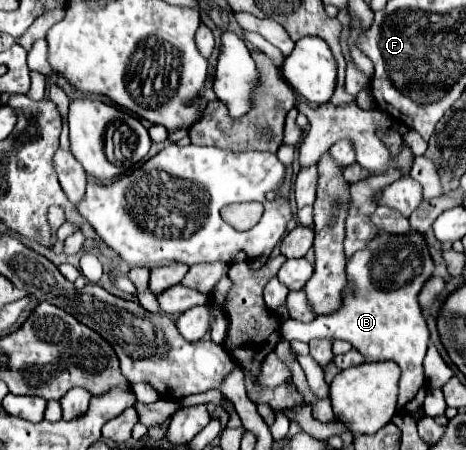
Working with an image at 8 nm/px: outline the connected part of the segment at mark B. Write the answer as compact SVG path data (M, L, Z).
M409 230L407 234L379 232L367 242L367 248L355 252L347 260L347 288L343 304L331 314L317 316L313 322L287 320L281 324L285 340L345 340L363 352L367 362L393 360L401 368L399 382L399 412L423 416L423 400L427 382L423 374L423 358L429 346L429 328L419 308L419 292L433 276L435 264L429 254L427 240L421 232Z

